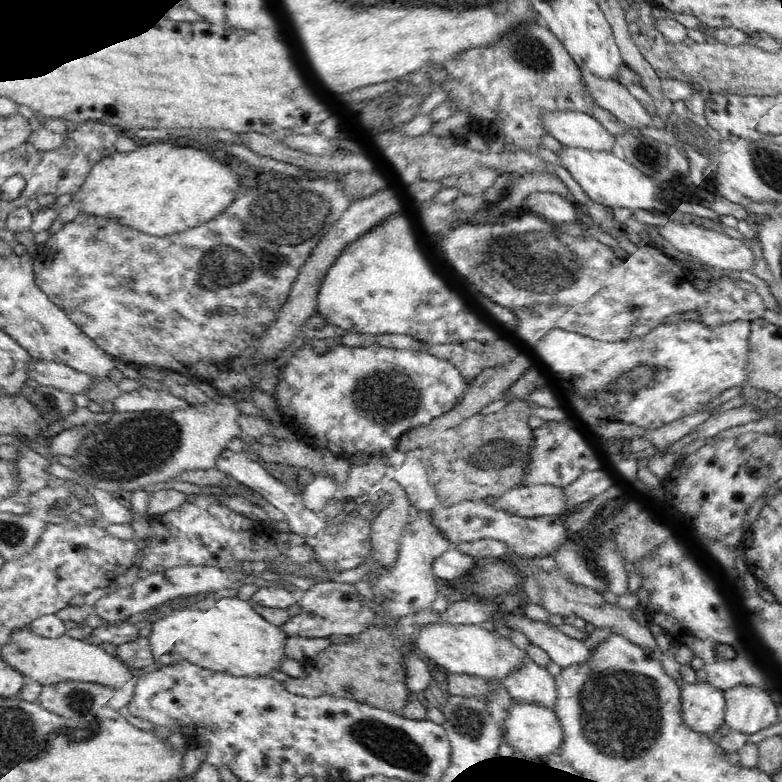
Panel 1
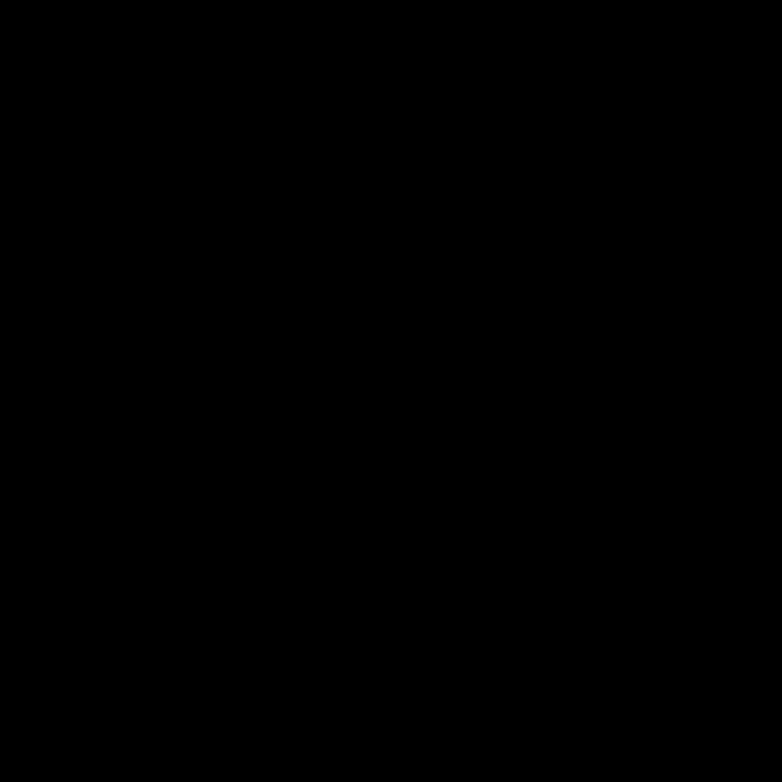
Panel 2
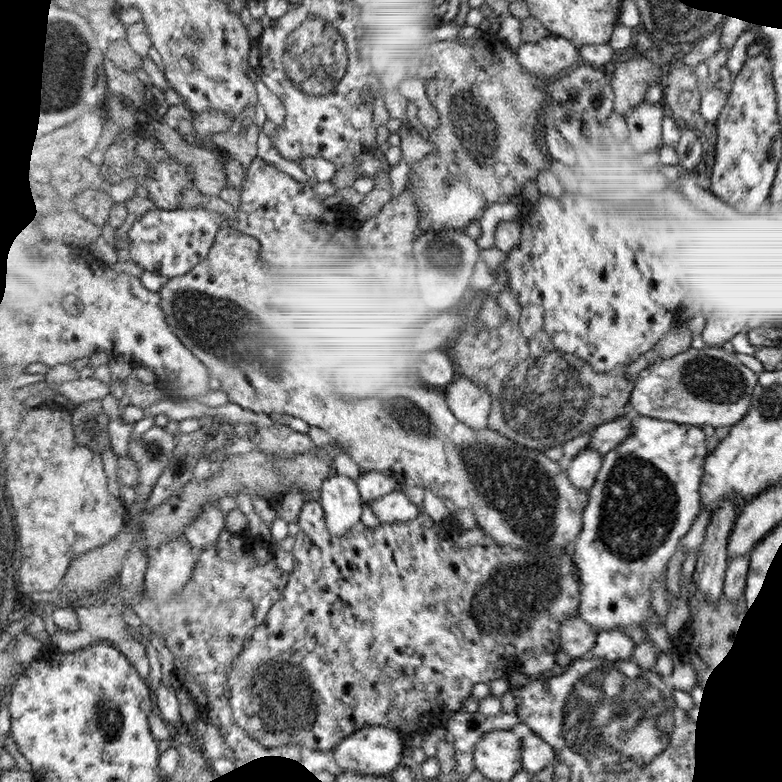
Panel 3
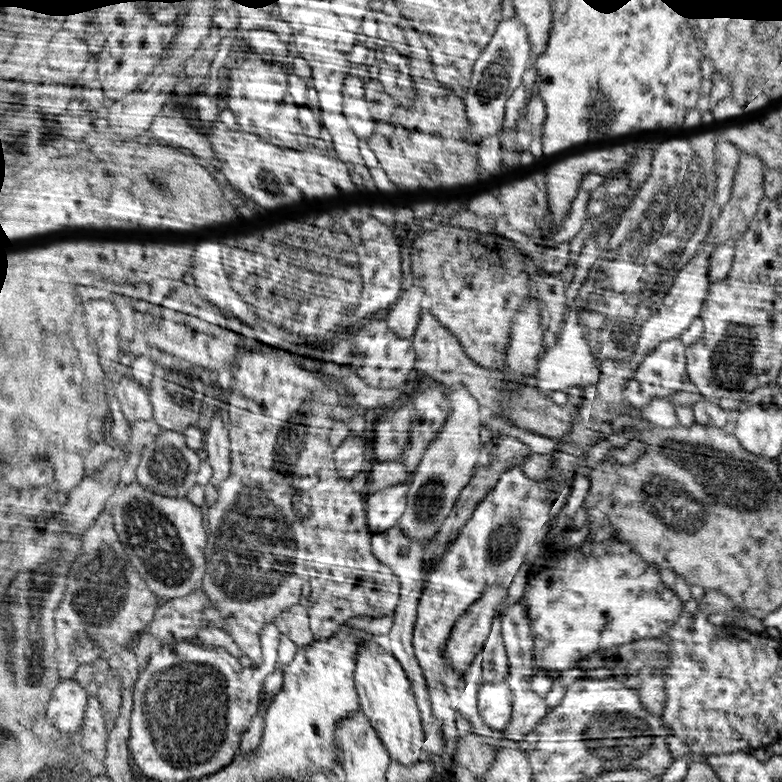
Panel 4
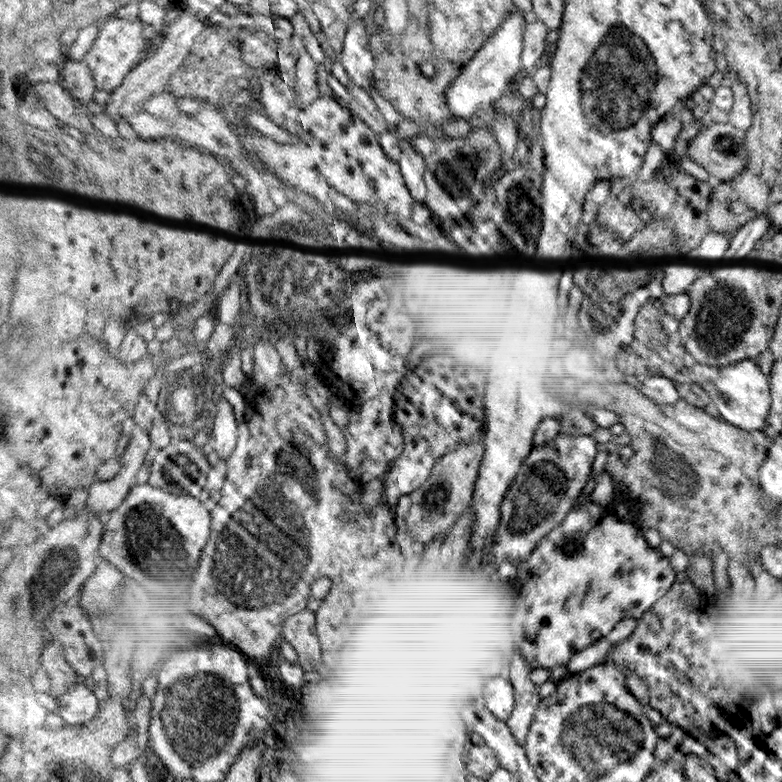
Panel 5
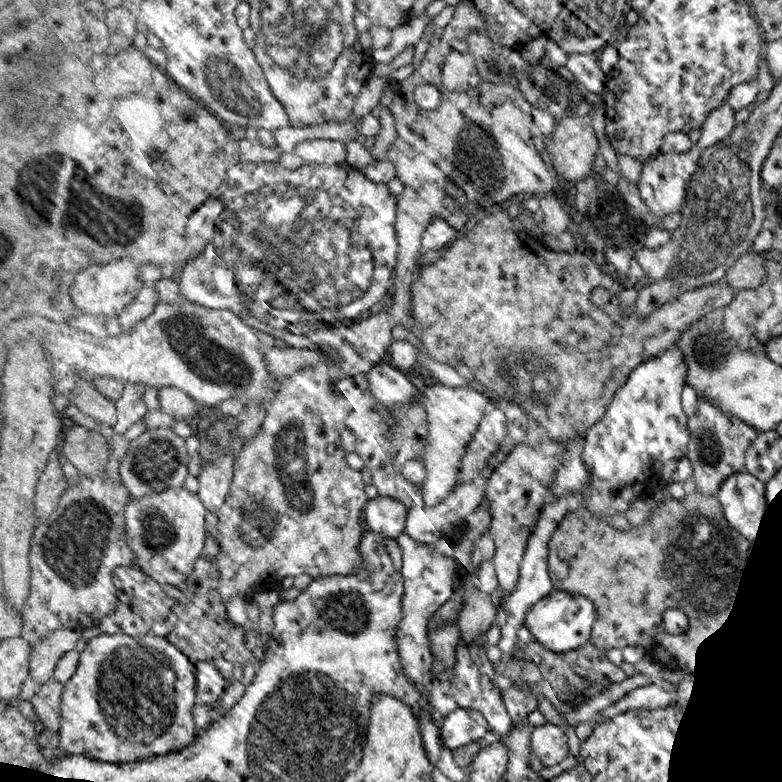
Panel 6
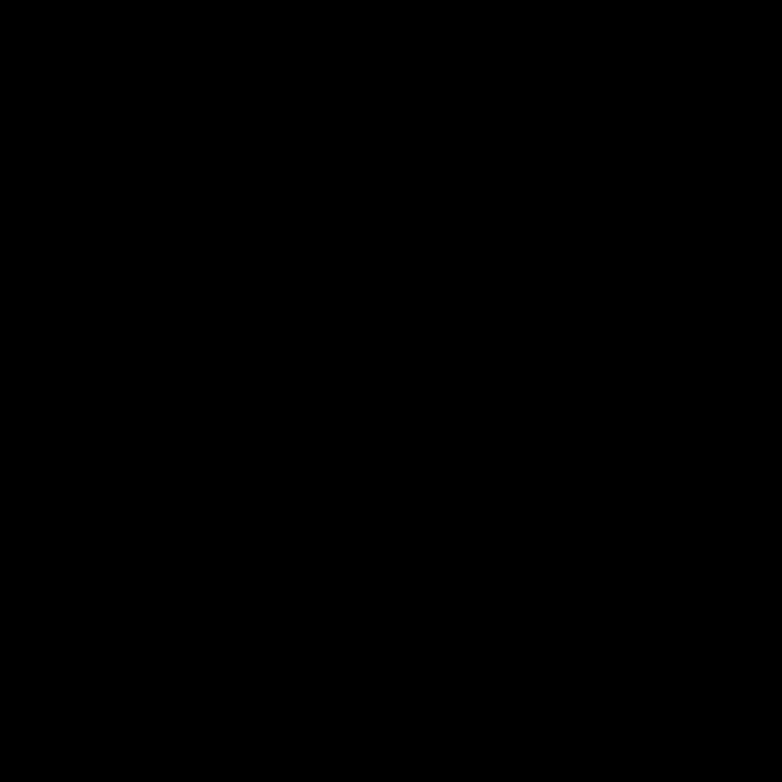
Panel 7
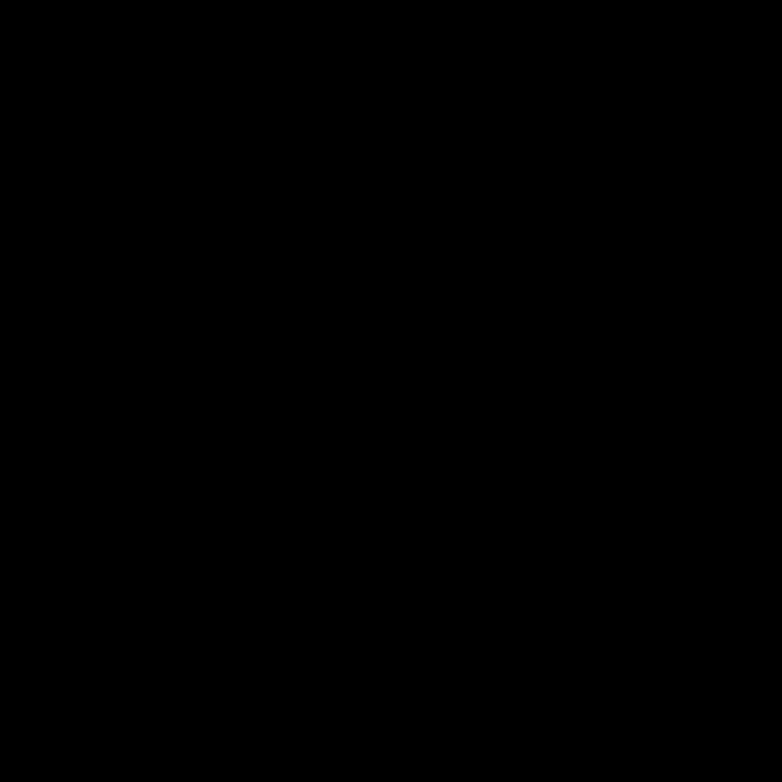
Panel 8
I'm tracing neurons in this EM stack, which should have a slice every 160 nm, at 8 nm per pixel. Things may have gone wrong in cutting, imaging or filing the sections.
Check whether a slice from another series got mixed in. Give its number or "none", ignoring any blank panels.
1

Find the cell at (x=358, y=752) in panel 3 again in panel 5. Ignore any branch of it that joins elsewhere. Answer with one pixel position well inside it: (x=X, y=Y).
(x=498, y=694)

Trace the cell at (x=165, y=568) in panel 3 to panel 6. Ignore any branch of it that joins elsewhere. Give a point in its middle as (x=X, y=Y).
(x=168, y=534)

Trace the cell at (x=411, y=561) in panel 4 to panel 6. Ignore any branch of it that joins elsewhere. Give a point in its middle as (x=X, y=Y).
(x=465, y=500)

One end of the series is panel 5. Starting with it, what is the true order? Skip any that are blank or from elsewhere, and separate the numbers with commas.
5, 4, 6, 3

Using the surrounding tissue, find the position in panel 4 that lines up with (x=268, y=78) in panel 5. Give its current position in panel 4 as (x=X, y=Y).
(x=262, y=88)

